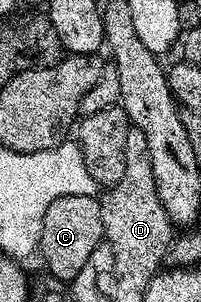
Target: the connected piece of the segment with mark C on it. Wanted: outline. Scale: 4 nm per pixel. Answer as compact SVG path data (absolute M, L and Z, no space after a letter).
M63 196L50 202L50 210L46 210L46 218L42 222L42 238L39 255L44 255L44 264L64 282L70 282L86 266L90 254L94 254L94 246L104 240L102 226L102 210L96 196Z

